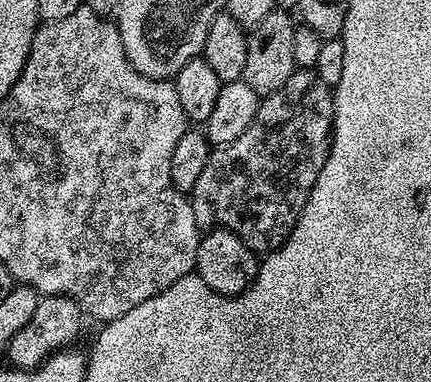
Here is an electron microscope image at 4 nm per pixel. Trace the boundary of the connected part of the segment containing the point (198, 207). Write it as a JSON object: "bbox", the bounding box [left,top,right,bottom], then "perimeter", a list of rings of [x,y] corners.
{"bbox":[188,69,333,253],"perimeter":[[[313,69],[294,70],[292,77],[288,77],[288,81],[284,81],[284,85],[280,85],[280,89],[276,89],[276,93],[265,96],[265,98],[259,102],[258,112],[252,121],[252,125],[248,125],[248,129],[244,129],[244,133],[240,133],[240,137],[236,137],[236,141],[232,141],[224,148],[211,150],[207,164],[204,169],[201,170],[200,177],[197,178],[195,187],[192,188],[188,194],[190,204],[192,205],[192,213],[196,217],[199,228],[234,231],[255,251],[255,253],[273,253],[277,251],[279,245],[290,236],[290,231],[298,223],[300,213],[304,209],[304,205],[308,201],[312,189],[316,185],[316,177],[320,177],[320,169],[324,169],[324,161],[330,152],[330,140],[333,134],[333,90],[324,81],[320,81],[320,77]]]}

